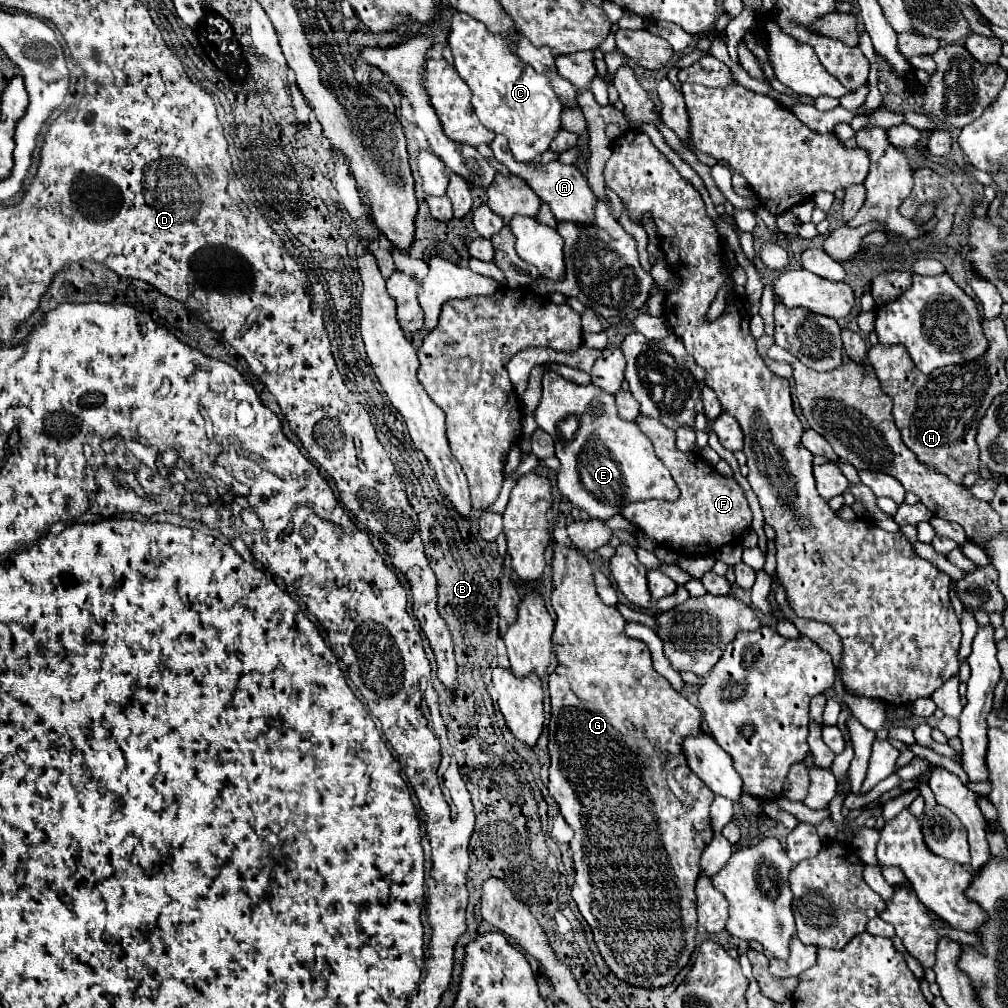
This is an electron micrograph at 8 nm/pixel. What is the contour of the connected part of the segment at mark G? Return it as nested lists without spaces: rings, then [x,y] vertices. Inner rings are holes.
[[[551,538],[549,548],[553,550],[551,608],[557,616],[553,630],[557,668],[548,682],[553,710],[549,726],[551,768],[547,788],[559,804],[561,816],[575,832],[571,840],[575,862],[571,896],[581,916],[591,926],[593,940],[609,970],[631,986],[661,988],[675,980],[695,950],[695,887],[701,874],[699,858],[713,838],[709,806],[715,794],[689,770],[681,752],[683,738],[701,730],[701,712],[673,690],[667,678],[655,672],[647,646],[625,634],[625,618],[619,610],[601,602],[589,560],[577,548],[559,544],[555,538]],[[557,738],[565,738],[565,750],[561,750]],[[669,776],[679,780],[679,786],[685,790],[685,802],[671,792]],[[577,794],[585,794],[585,814],[577,812]],[[595,828],[603,828],[603,847],[598,849],[595,848]]]

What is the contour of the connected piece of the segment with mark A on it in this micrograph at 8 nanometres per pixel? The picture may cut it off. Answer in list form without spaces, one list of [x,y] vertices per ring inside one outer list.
[[[495,136],[495,140],[489,144],[493,150],[495,160],[499,160],[501,164],[505,164],[513,174],[521,176],[531,188],[533,192],[551,206],[551,212],[555,216],[557,222],[579,222],[579,224],[593,224],[595,220],[595,204],[597,198],[591,192],[587,178],[573,166],[573,164],[561,164],[557,160],[537,168],[535,164],[519,164],[513,160],[511,154],[507,154],[507,138],[505,136]]]

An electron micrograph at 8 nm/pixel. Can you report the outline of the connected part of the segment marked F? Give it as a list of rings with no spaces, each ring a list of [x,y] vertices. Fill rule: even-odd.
[[[639,416],[635,422],[647,434],[647,438],[651,438],[657,458],[669,468],[673,480],[681,490],[681,496],[675,502],[665,500],[633,502],[625,506],[621,516],[633,522],[647,536],[655,538],[661,546],[679,554],[687,552],[715,554],[721,546],[737,542],[745,534],[745,530],[749,530],[753,516],[745,492],[735,482],[735,478],[721,476],[695,452],[687,454],[679,452],[675,446],[675,432],[665,428],[661,422],[645,416]]]

